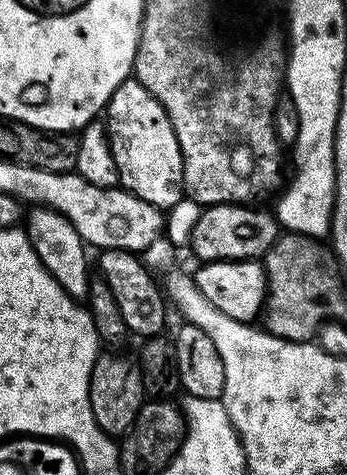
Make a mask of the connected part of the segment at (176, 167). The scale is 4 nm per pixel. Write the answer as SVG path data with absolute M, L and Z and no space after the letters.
M135 77L124 79L119 85L119 89L115 89L113 96L109 98L105 105L103 112L103 122L105 124L105 131L109 135L109 144L111 145L111 153L115 157L115 165L119 173L119 184L122 188L129 191L137 198L142 198L143 201L149 202L151 205L160 209L168 209L173 207L185 195L185 182L181 180L183 177L183 157L179 149L179 141L175 137L175 129L171 125L171 117L167 117L167 109L163 109L163 105L159 105L159 101L155 101L155 97L151 93L147 93L147 89L143 89L143 85Z

